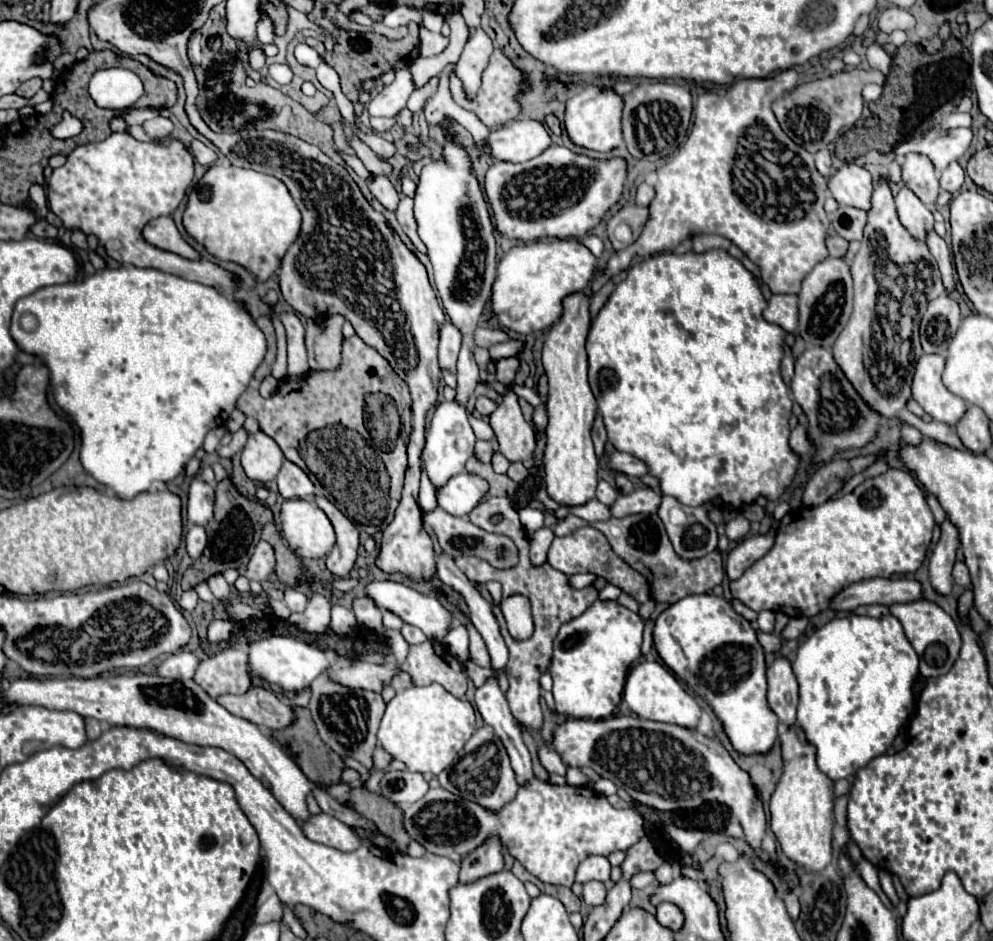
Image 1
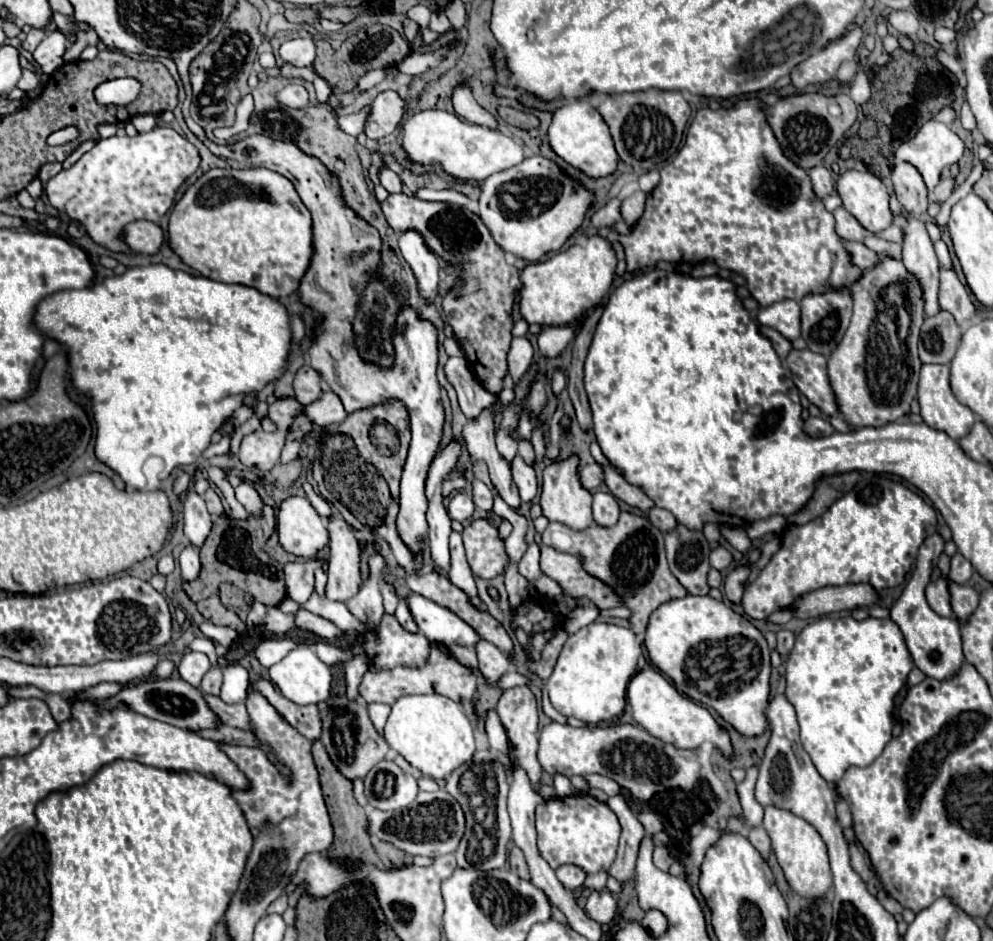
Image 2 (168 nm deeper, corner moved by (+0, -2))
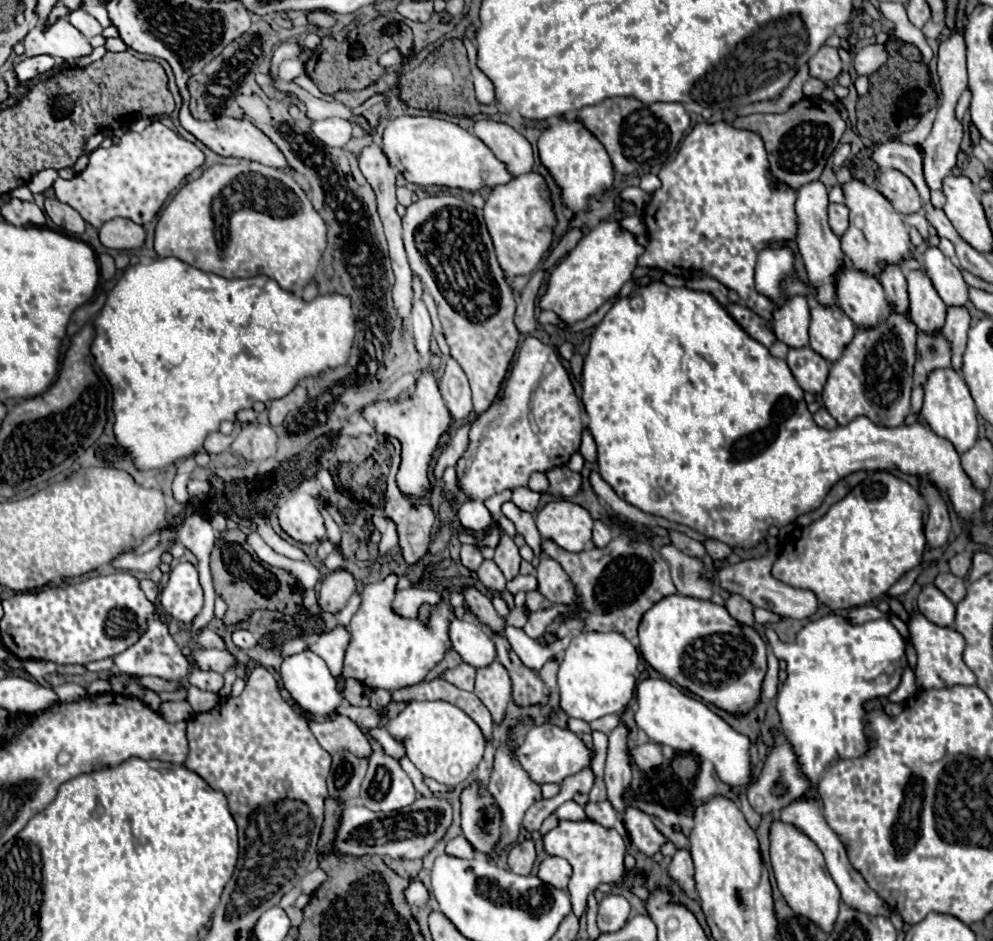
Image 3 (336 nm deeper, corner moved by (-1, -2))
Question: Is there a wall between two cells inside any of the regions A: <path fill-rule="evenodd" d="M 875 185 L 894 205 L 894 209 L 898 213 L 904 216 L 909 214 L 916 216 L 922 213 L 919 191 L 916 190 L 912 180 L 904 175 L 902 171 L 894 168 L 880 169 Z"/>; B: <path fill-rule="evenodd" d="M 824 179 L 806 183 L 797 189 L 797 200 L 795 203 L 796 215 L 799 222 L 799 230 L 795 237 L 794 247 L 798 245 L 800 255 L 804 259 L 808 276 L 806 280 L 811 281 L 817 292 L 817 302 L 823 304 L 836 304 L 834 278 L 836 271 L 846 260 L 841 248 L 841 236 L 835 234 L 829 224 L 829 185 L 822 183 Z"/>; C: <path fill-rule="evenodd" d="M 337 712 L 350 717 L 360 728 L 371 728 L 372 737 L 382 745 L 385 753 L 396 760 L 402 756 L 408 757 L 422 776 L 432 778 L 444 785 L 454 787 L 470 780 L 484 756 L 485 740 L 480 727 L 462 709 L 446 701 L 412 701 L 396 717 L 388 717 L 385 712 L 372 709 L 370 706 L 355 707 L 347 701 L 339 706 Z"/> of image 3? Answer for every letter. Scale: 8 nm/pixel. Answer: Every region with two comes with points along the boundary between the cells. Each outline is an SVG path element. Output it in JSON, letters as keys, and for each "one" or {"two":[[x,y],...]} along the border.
{"A":"one","B":"one","C":{"two":[[371,728],[382,727],[393,738],[400,741],[403,744],[405,755]]}}

